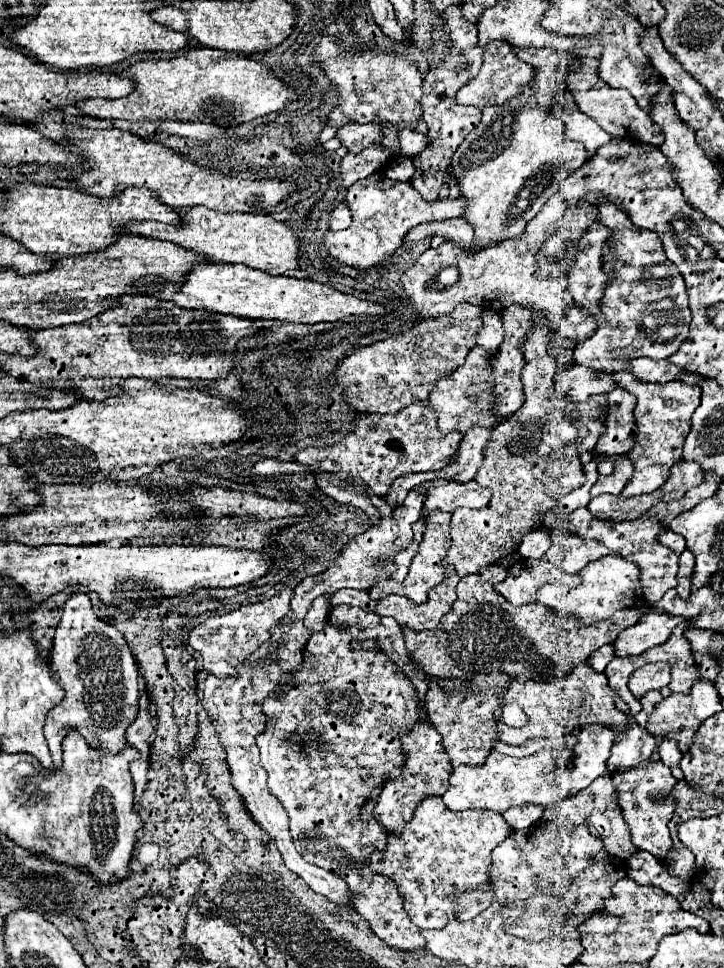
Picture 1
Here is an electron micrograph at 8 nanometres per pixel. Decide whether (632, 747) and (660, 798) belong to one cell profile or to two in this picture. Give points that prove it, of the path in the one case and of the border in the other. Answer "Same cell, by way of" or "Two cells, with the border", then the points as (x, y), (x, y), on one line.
Two cells, with the border (617, 771), (623, 771), (628, 770), (632, 767), (637, 767), (638, 765), (641, 765), (642, 763), (645, 763), (646, 761), (649, 761), (653, 758)

